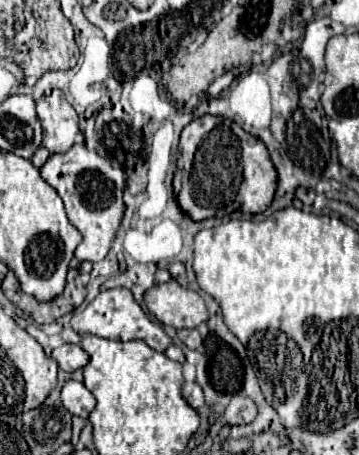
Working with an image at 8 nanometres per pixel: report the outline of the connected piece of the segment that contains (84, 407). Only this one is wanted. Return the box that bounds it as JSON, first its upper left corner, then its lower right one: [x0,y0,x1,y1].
[61,380,95,418]

